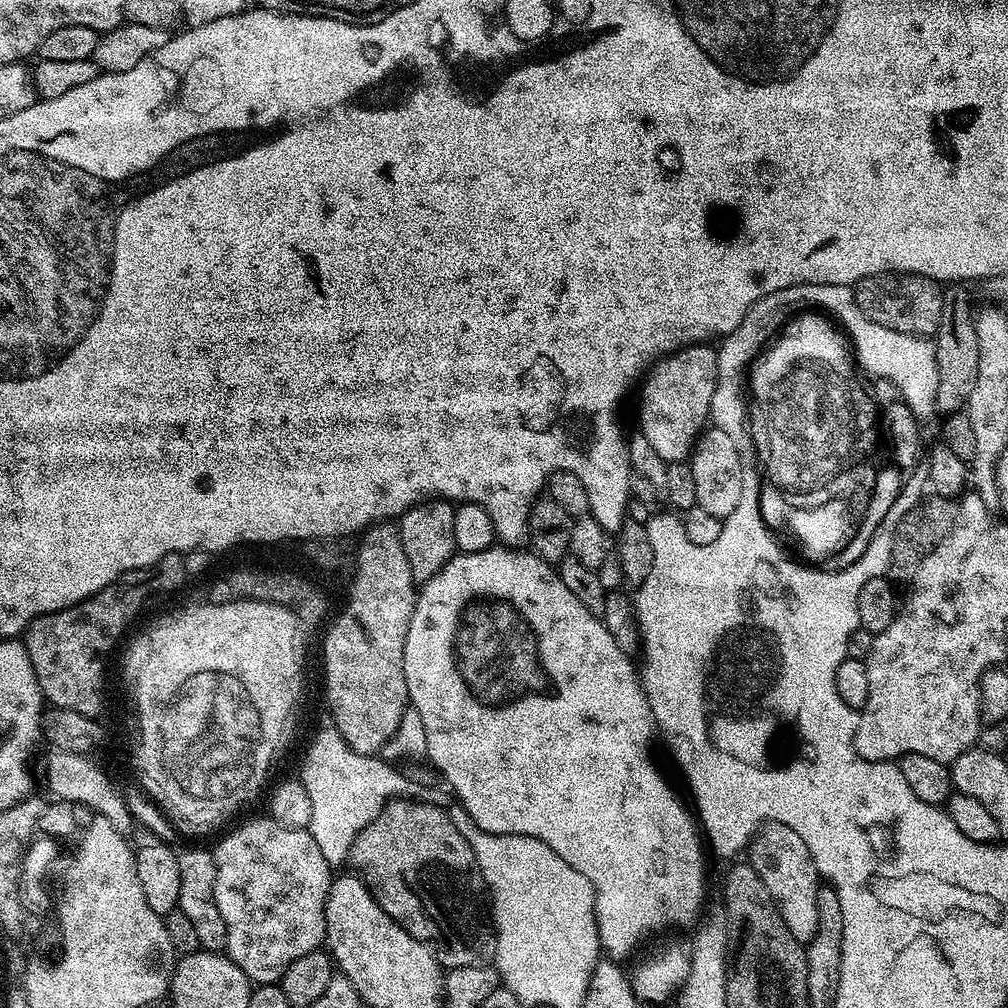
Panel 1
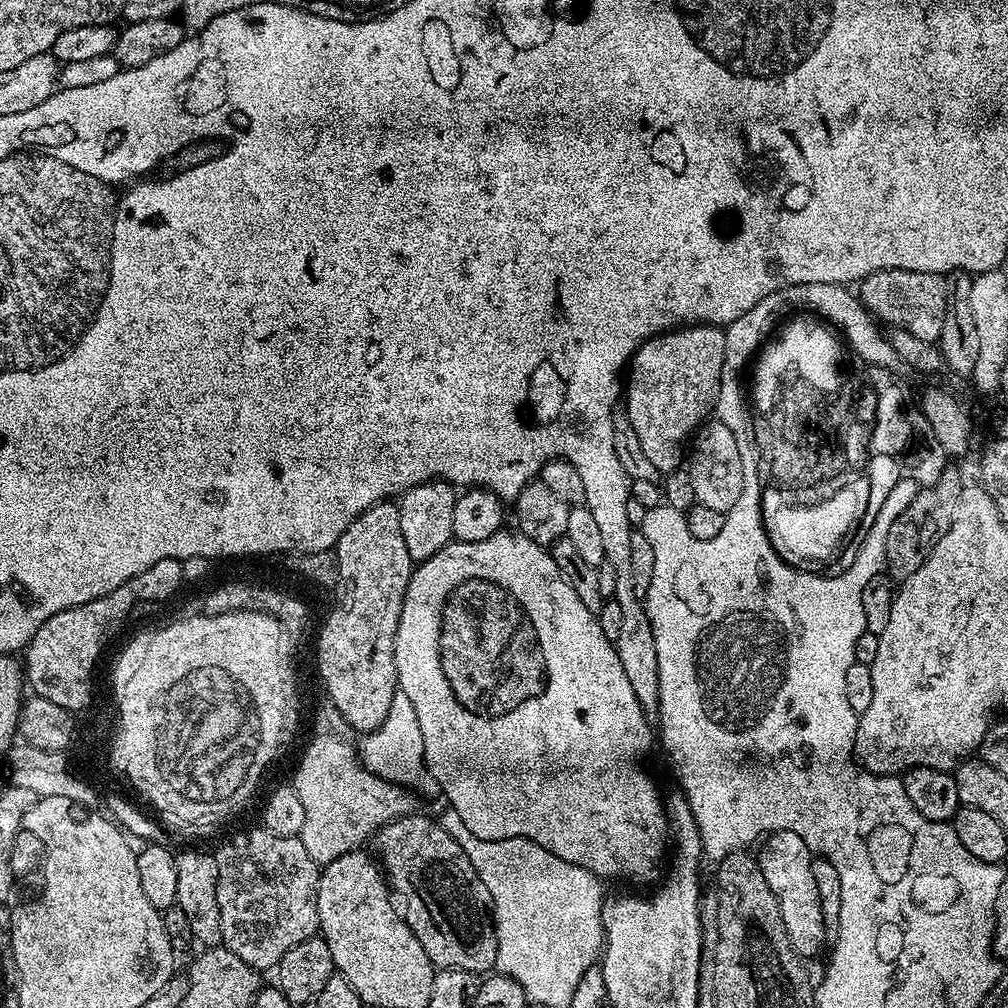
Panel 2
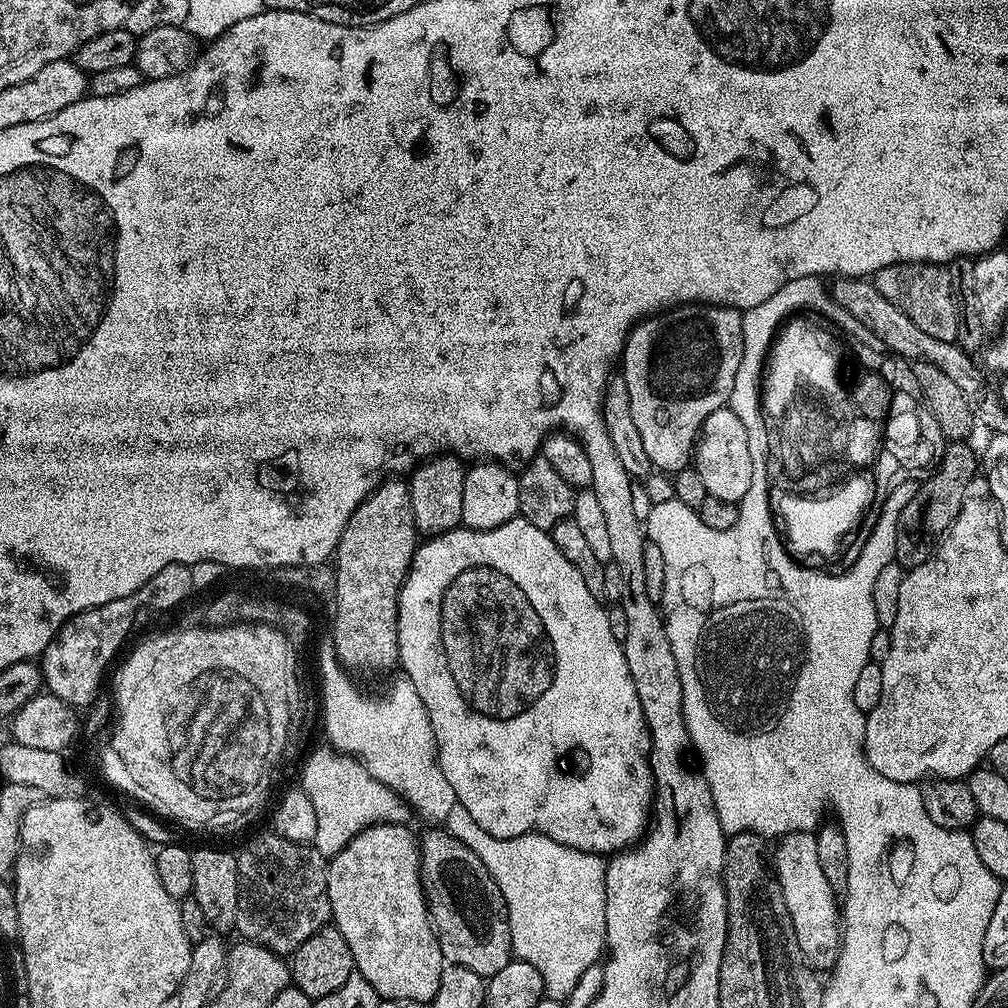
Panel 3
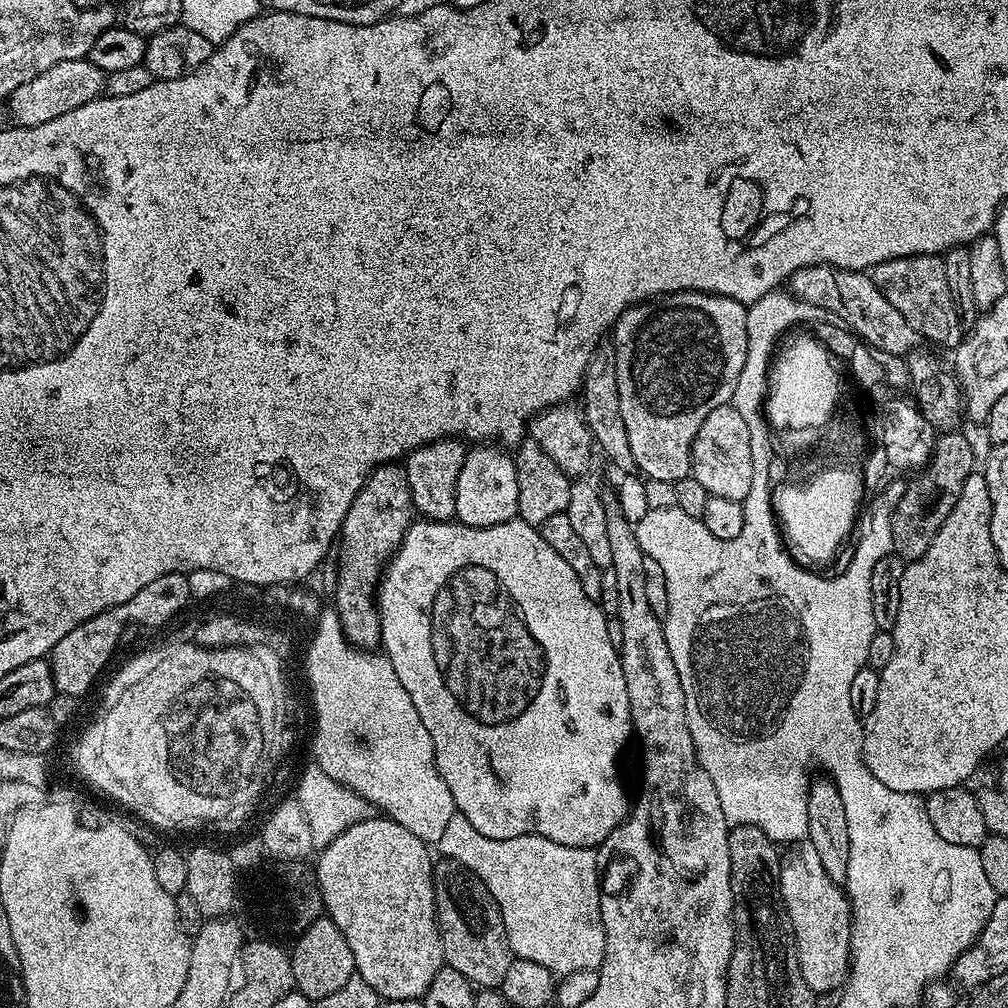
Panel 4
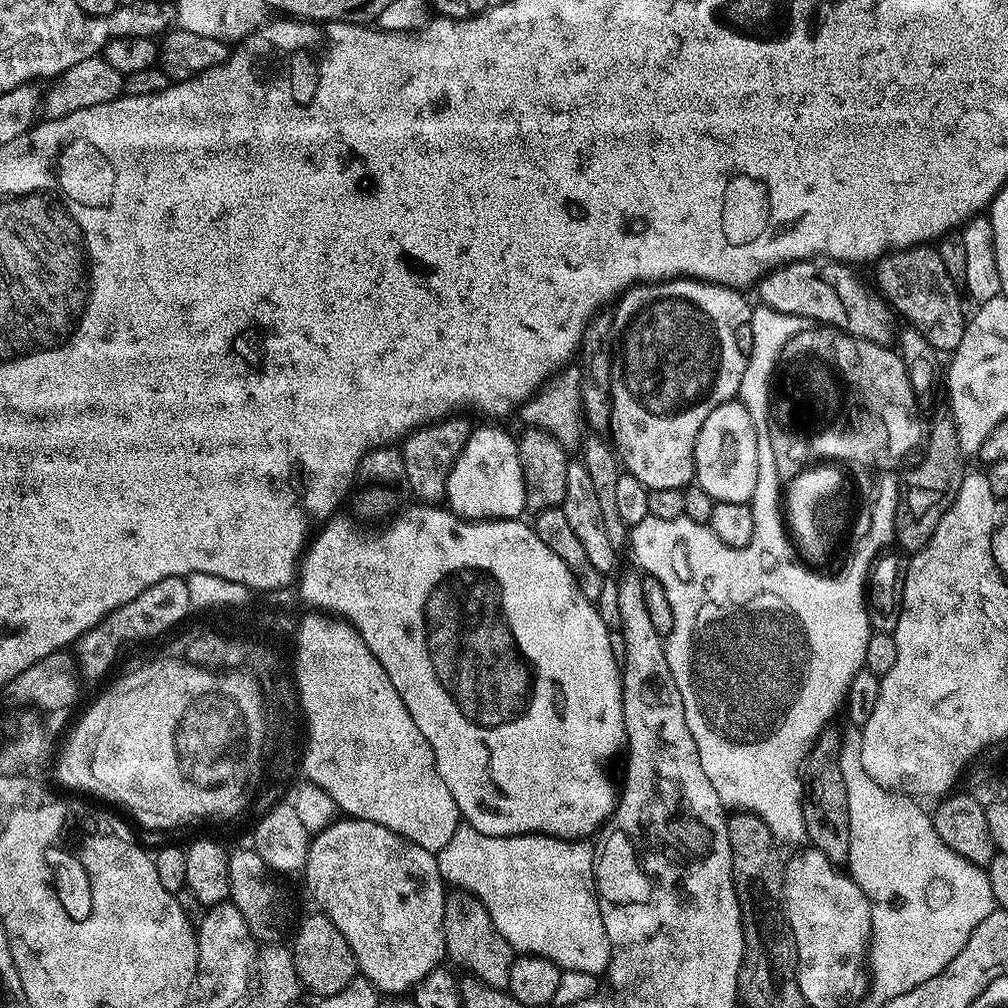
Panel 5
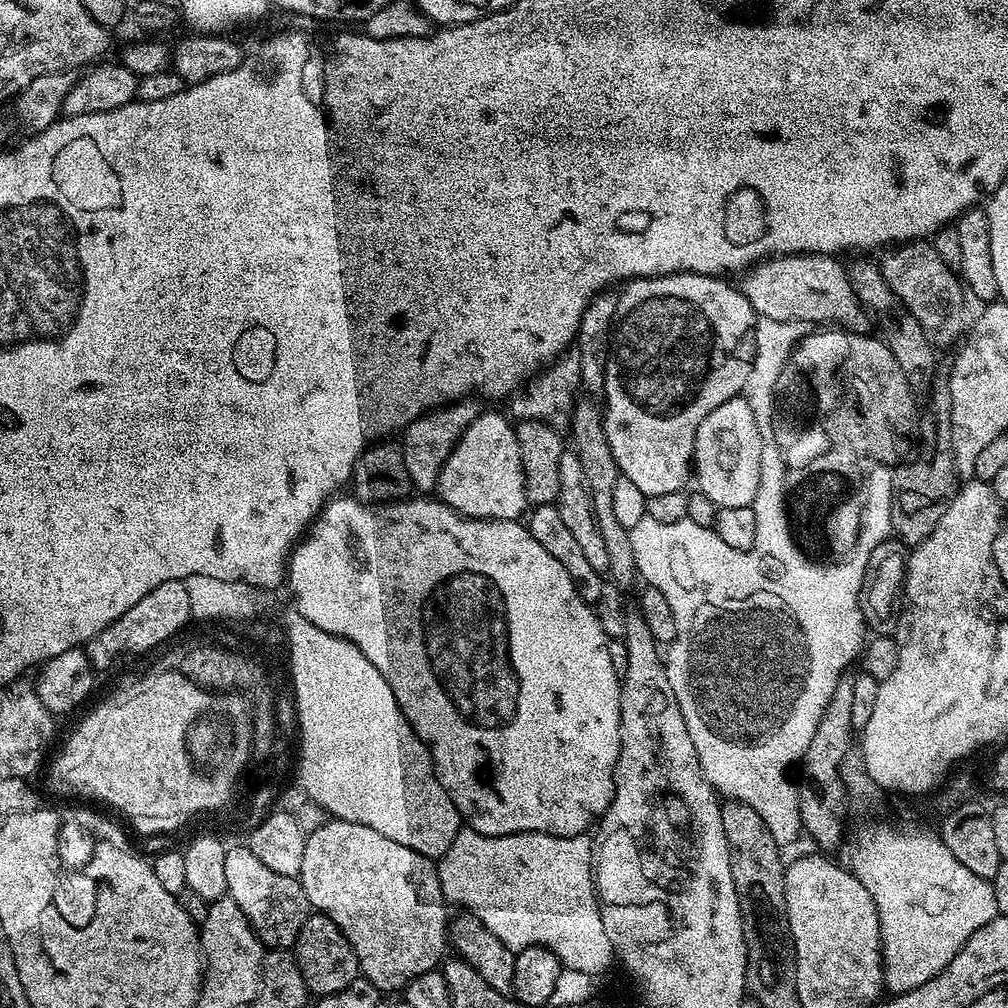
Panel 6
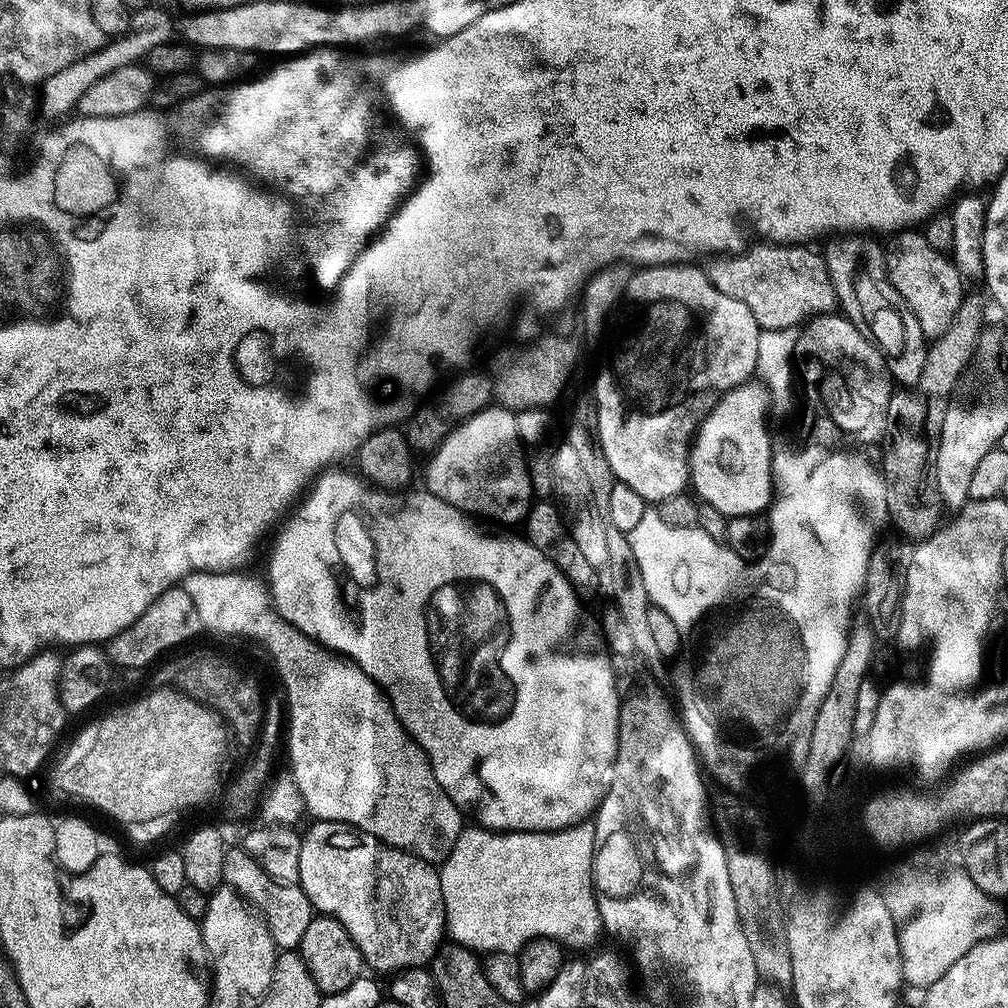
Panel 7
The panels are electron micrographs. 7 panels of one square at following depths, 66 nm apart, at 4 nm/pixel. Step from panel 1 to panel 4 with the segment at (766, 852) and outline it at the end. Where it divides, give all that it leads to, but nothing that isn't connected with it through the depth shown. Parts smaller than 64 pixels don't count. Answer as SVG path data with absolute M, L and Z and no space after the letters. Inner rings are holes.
M806 838L787 845L781 855L780 893L786 910L792 916L800 949L802 978L808 980L814 993L819 993L820 988L832 993L843 989L852 958L852 902L847 891L835 884L830 874L826 874L814 846Z

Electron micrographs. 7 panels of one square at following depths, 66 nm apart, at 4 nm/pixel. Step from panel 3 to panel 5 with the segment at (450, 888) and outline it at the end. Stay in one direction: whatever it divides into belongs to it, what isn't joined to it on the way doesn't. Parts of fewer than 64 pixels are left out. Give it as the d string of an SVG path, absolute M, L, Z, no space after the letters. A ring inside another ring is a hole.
M452 890L445 895L444 950L447 959L449 961L452 959L457 964L457 966L455 965L457 969L465 968L463 971L467 975L476 977L477 980L481 980L486 986L501 990L507 989L510 982L510 966L514 959L514 949L508 945L506 938L502 938L502 934L498 934L498 930L490 918L486 906L473 892Z

